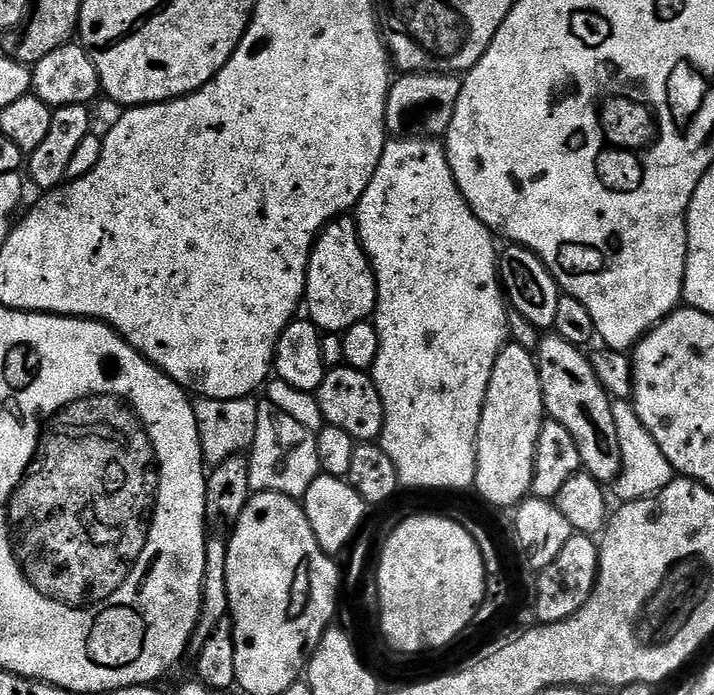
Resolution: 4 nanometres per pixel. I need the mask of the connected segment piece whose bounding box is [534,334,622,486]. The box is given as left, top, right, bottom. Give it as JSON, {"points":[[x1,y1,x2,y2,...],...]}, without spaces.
{"points":[[548,334,540,341,539,348,534,355,536,363,540,365,540,381,544,391,544,406,551,419,562,422,570,434,574,434,574,442,578,442,580,466,589,472,597,482,608,486,620,477,622,470,622,445,618,442,618,429,614,427,614,414,612,413,612,400,604,387,598,382,598,374,594,374,591,359,584,356,585,349,578,344,566,342,566,338,555,334]]}

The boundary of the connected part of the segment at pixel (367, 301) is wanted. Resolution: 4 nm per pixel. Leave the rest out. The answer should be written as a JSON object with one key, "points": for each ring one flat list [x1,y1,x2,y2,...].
{"points":[[351,215,331,220,321,230,308,263,304,300,307,319,324,334,342,334,350,326,368,320,375,313,376,275,372,272,372,262,364,252,356,221]]}

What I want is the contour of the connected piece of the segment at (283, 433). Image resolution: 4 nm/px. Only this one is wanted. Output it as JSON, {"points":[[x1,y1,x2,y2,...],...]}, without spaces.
{"points":[[263,399,258,403,258,430,247,461,253,493,277,492,303,498,306,490,310,490,310,482,321,475,316,432,308,429,298,417,291,416,286,409]]}

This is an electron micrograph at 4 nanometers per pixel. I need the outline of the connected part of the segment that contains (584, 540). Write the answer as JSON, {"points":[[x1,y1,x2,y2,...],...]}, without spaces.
{"points":[[572,535,566,542,566,546,562,546,562,554,558,554,558,558,550,562,550,566,539,569,540,581,536,584,536,605,534,605,537,621,541,624,553,624,578,614,578,610,586,606,599,573,599,543,590,536]]}

